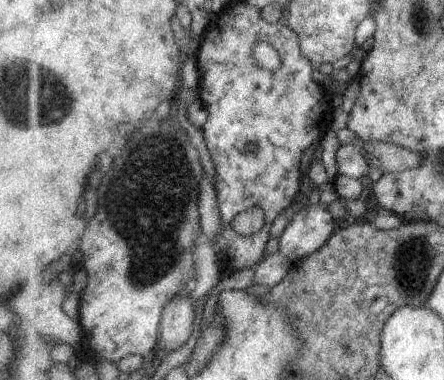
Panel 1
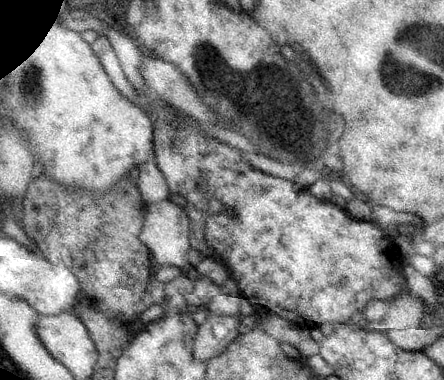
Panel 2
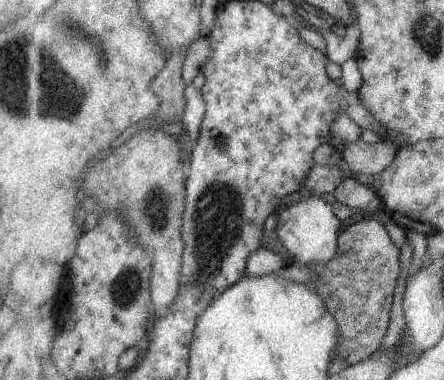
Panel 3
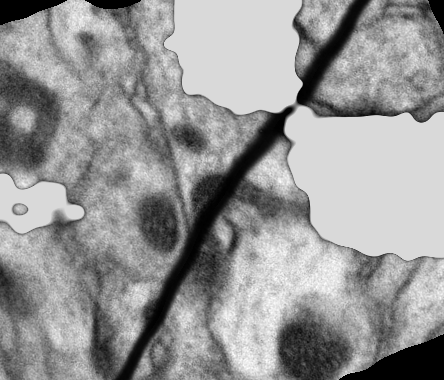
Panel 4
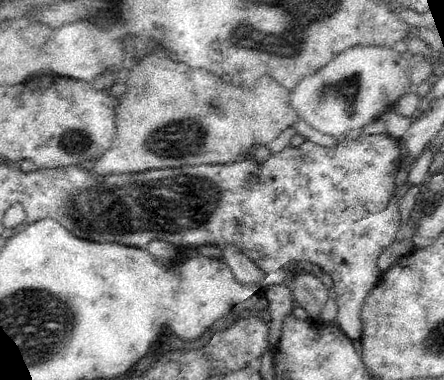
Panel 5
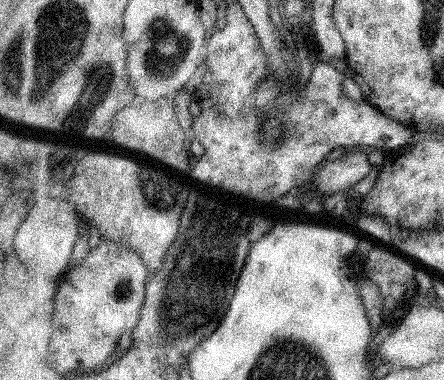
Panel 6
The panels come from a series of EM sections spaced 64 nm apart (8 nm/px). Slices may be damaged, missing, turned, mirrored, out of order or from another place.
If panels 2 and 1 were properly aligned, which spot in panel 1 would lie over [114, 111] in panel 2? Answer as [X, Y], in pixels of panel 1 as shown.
[226, 335]

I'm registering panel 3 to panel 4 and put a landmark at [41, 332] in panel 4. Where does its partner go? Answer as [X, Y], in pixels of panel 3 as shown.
[7, 263]

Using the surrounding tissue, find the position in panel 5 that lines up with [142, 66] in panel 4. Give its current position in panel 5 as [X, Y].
[323, 143]

